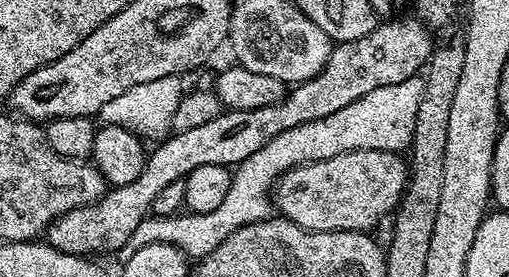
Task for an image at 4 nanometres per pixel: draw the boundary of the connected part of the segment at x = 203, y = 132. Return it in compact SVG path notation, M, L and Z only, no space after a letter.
M397 18L378 22L376 29L367 33L367 37L336 44L321 72L296 84L275 105L254 111L225 109L219 117L195 129L173 131L165 137L170 139L163 140L154 151L152 148L146 154L143 173L139 173L131 185L106 190L97 202L76 207L54 219L47 232L48 244L65 254L84 257L97 257L100 251L117 251L140 229L141 222L150 218L155 196L166 185L171 185L171 181L186 179L191 169L199 169L199 165L228 168L240 165L252 160L256 151L264 152L279 133L331 117L331 113L339 113L339 109L351 105L351 101L359 101L359 97L367 97L367 93L383 89L383 85L399 85L399 81L414 78L428 64L435 39L429 36L432 35L430 28L420 19Z

